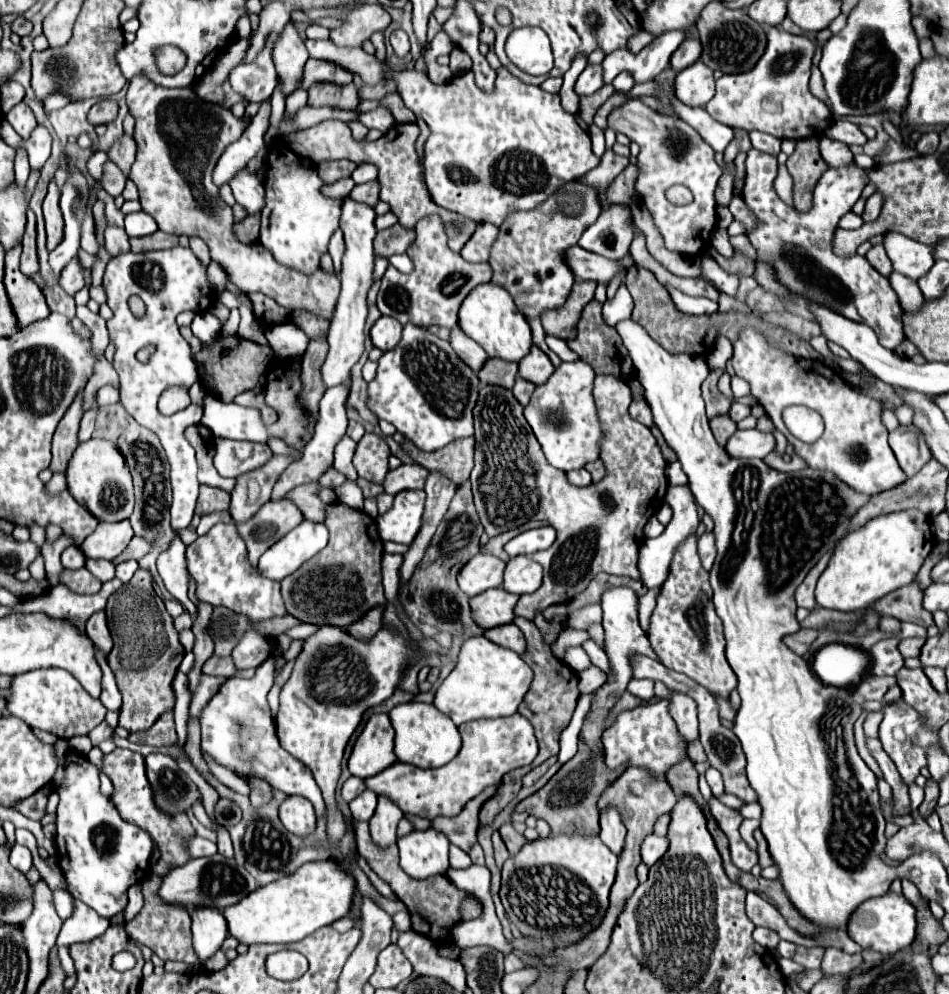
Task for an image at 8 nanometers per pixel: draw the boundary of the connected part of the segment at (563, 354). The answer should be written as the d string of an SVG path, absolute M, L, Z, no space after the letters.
M546 335L546 345L548 345L548 347L550 347L562 361L574 361L574 359L578 359L578 355L572 353L570 347L568 347L562 339L558 339L558 337Z

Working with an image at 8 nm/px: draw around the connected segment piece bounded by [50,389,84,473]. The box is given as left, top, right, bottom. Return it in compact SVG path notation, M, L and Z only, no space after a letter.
M80 389L78 397L74 397L70 409L62 417L62 421L58 423L58 429L54 433L54 439L52 439L52 463L50 463L52 471L62 471L64 473L74 449L78 447L78 425L80 425L80 419L84 415L82 393L84 391Z

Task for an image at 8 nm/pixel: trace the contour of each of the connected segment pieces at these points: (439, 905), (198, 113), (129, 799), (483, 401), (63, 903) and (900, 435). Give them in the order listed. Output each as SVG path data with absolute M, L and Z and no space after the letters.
M360 821L354 823L354 833L356 833L358 853L368 861L370 869L380 879L384 879L392 887L392 891L396 893L396 897L410 909L412 923L414 923L416 931L424 933L424 935L430 935L430 939L436 941L436 945L446 945L444 941L450 943L450 927L454 923L458 923L458 919L460 919L458 907L460 907L460 901L464 897L464 891L456 889L444 875L430 877L430 879L412 879L410 875L406 875L402 871L402 867L398 865L398 847L390 845L386 849L378 849L372 843L372 839L370 839L368 823L360 823Z
M134 75L128 81L128 107L136 119L134 139L138 145L136 161L130 179L140 191L142 211L150 213L158 227L174 235L196 235L206 241L210 255L218 261L228 277L244 291L260 291L288 309L308 309L324 319L332 319L334 305L340 293L338 277L316 269L310 275L278 265L274 255L262 243L242 243L234 233L234 215L218 197L218 187L212 183L212 171L218 157L246 129L242 119L236 119L230 109L198 99L190 89L168 89L154 85L146 75Z
M114 749L112 753L104 755L104 773L114 783L112 803L116 805L118 813L126 821L132 821L138 827L146 829L161 851L161 858L155 866L152 866L152 872L163 876L172 868L182 866L190 861L187 842L192 837L194 829L192 829L192 825L190 825L190 821L184 813L164 813L162 809L158 809L158 805L154 801L154 795L152 795L152 787L146 779L144 757L140 753L130 751L130 749Z
M596 375L594 401L606 429L600 459L608 475L598 485L574 487L566 481L566 473L546 461L524 419L524 407L516 401L512 391L498 385L480 387L474 407L476 465L470 483L474 505L486 533L494 537L530 519L546 519L558 531L554 545L536 555L536 561L544 567L544 579L538 591L520 597L514 609L518 617L534 619L536 611L572 599L576 593L584 591L590 579L600 571L628 575L632 579L640 577L636 563L638 549L644 541L642 529L664 503L668 463L650 429L630 419L628 403L632 401L632 393L626 383L612 375Z
M54 889L52 891L52 901L54 901L54 907L56 913L60 915L62 921L70 919L70 915L74 913L74 897L70 897L70 891L68 889Z
M898 429L890 433L890 447L900 463L900 469L910 477L914 475L926 461L930 461L930 451L920 451L920 433L908 433L908 429Z

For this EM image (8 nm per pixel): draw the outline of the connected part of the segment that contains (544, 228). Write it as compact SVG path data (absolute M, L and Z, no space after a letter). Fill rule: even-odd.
M572 181L566 185L566 189L562 189L562 193L548 197L536 209L512 213L500 225L498 239L492 245L490 253L490 265L494 269L492 281L502 285L514 297L514 303L518 305L518 309L524 313L526 319L538 317L542 311L564 305L572 289L572 283L576 281L572 271L564 263L564 251L578 243L582 231L596 221L600 211L602 207L598 203L596 193L580 185L578 181ZM576 191L582 193L580 209L576 213L566 213L564 197Z

